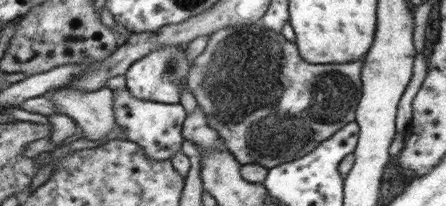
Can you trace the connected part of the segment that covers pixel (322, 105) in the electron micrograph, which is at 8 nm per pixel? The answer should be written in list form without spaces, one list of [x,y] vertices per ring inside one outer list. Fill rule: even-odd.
[[[261,23],[233,25],[209,36],[206,48],[190,66],[186,85],[207,115],[211,128],[219,132],[219,138],[240,165],[257,164],[270,170],[276,165],[303,157],[347,123],[354,122],[362,96],[360,75],[363,62],[364,57],[351,63],[312,64],[300,57],[296,42],[285,41],[282,34],[265,28]],[[303,90],[311,91],[313,95],[309,107],[298,115],[281,113],[278,100],[283,97],[283,93],[303,93]]]

